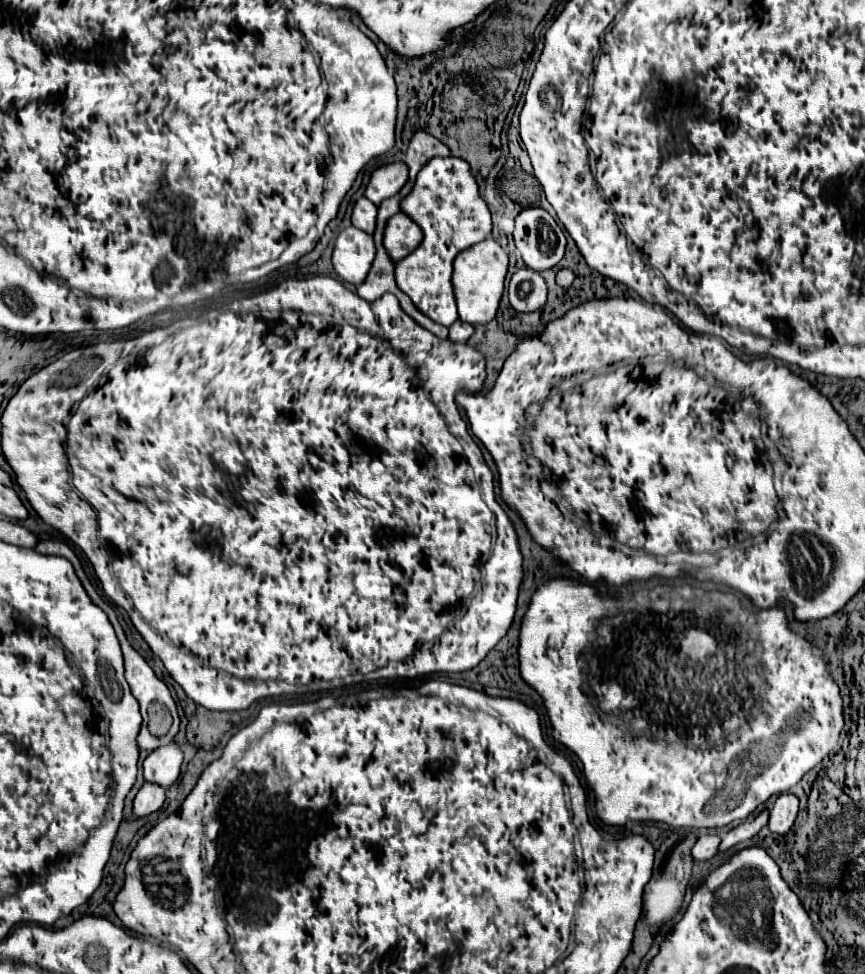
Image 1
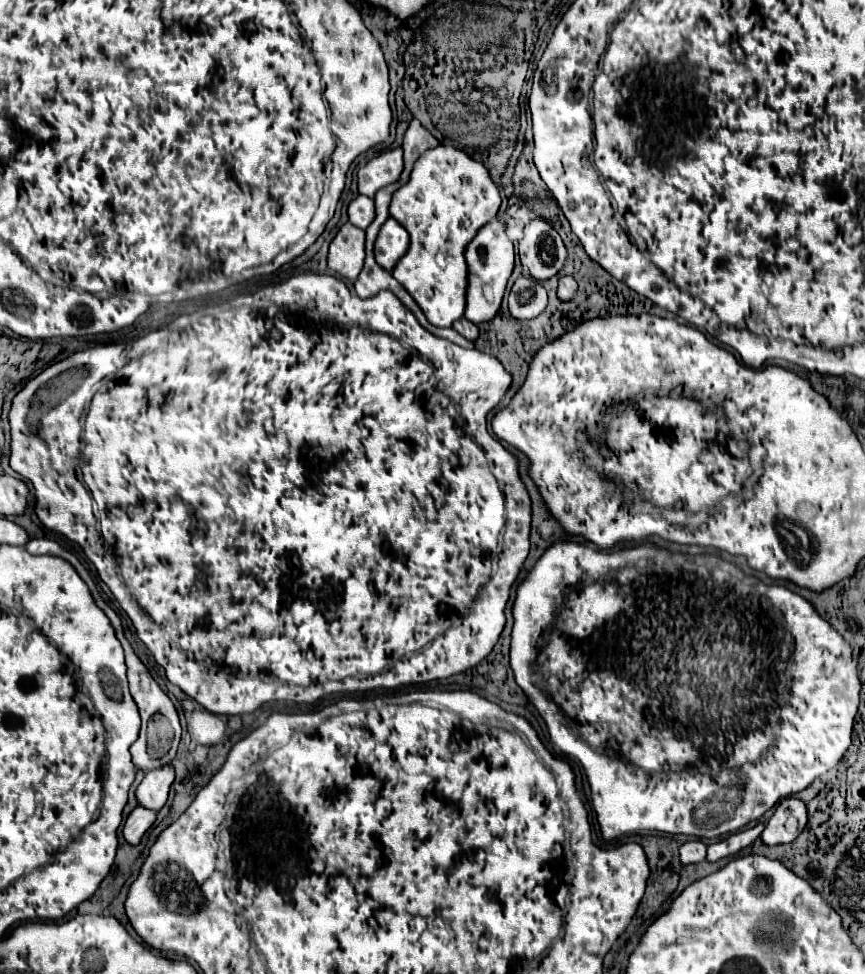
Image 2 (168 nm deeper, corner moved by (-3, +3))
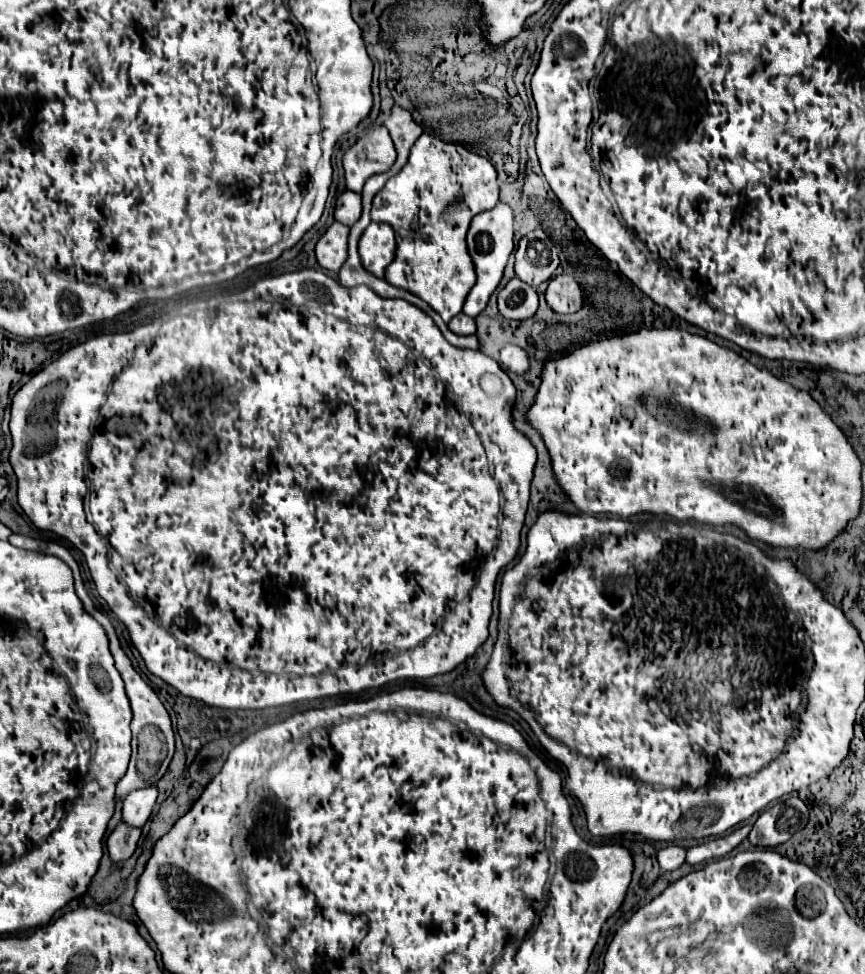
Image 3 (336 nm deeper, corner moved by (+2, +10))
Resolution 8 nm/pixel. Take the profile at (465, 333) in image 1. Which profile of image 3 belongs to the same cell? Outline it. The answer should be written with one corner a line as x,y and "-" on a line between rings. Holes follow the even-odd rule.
464,313
456,315
456,317
448,323
448,327
450,327
454,333
458,333
458,335
472,335
472,333
476,333
476,323
474,323
474,319
468,317
468,315
464,315

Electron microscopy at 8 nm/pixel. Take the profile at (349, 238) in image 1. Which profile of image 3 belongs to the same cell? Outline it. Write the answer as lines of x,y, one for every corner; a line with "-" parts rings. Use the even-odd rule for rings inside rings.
332,223
316,243
316,261
328,271
338,271
348,257
348,231
342,223

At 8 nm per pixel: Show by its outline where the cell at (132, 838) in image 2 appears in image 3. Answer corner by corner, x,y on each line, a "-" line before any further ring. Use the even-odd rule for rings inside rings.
120,823
114,829
114,833
108,837
108,841
106,841
106,847
108,847
112,863
120,863
120,861
130,859
134,849
136,849
138,839
140,839
140,829

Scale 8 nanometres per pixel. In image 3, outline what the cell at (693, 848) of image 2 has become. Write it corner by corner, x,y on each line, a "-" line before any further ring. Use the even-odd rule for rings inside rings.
664,847
656,853
656,859
658,859
658,865
662,871
674,871
678,869
682,863
684,863
684,857
686,857
686,849
684,847

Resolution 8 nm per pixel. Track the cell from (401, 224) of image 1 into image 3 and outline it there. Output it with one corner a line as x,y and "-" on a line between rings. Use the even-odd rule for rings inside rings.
370,223
358,241
358,253
366,271
376,277
384,277
384,271
396,253
392,227
384,223

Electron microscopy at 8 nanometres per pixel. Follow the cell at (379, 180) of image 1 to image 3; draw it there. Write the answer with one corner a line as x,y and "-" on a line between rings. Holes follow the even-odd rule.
378,127
360,137
342,155
346,189
360,193
364,181
376,173
388,171
396,161
396,149
386,127

